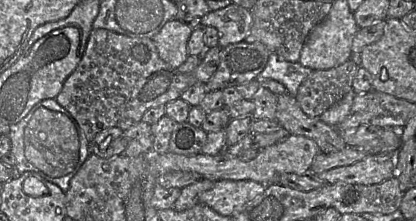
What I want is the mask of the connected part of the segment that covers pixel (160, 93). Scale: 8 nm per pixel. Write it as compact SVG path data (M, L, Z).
M103 28L92 29L81 61L64 82L56 100L77 120L91 143L102 130L111 127L128 129L140 122L148 109L181 98L181 94L197 82L206 84L218 68L220 53L220 46L206 48L200 64L192 72L181 73L160 58L150 38L131 38Z

